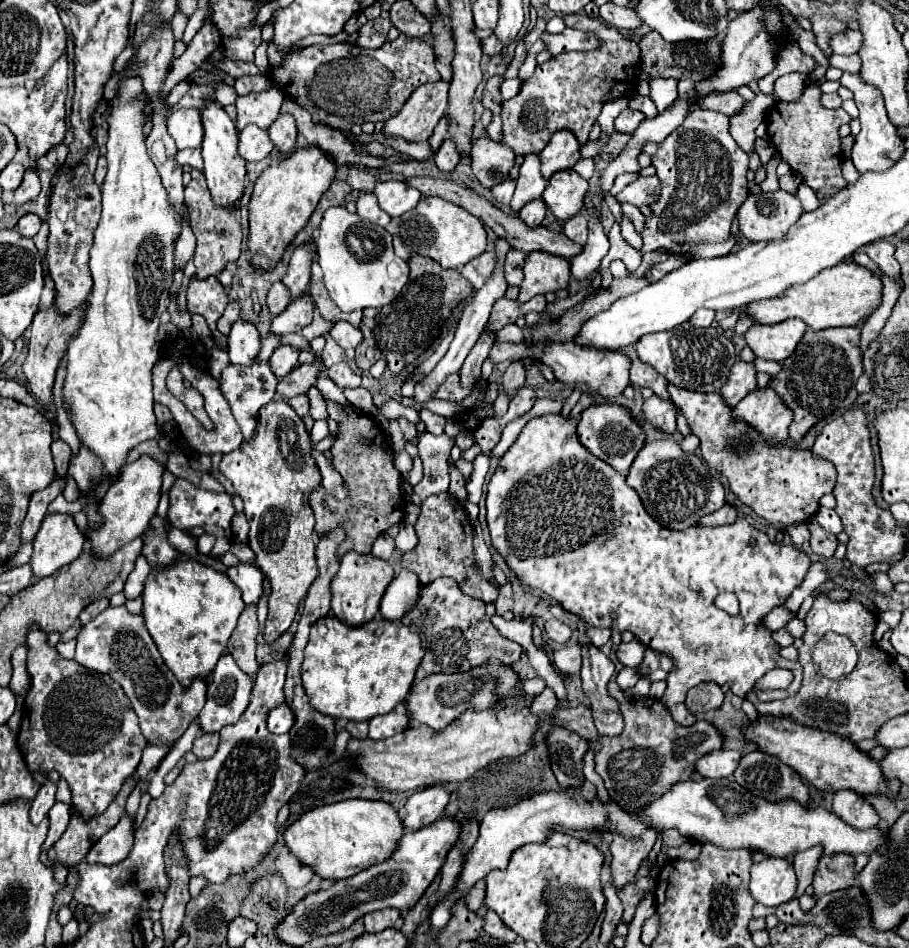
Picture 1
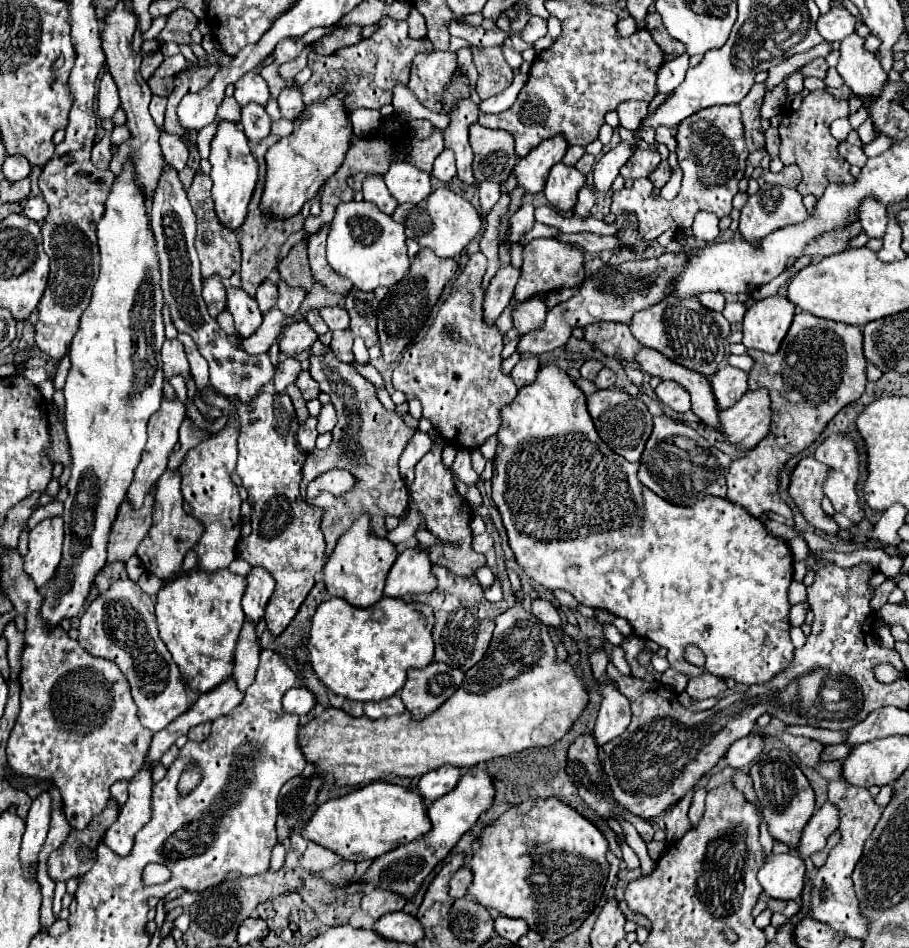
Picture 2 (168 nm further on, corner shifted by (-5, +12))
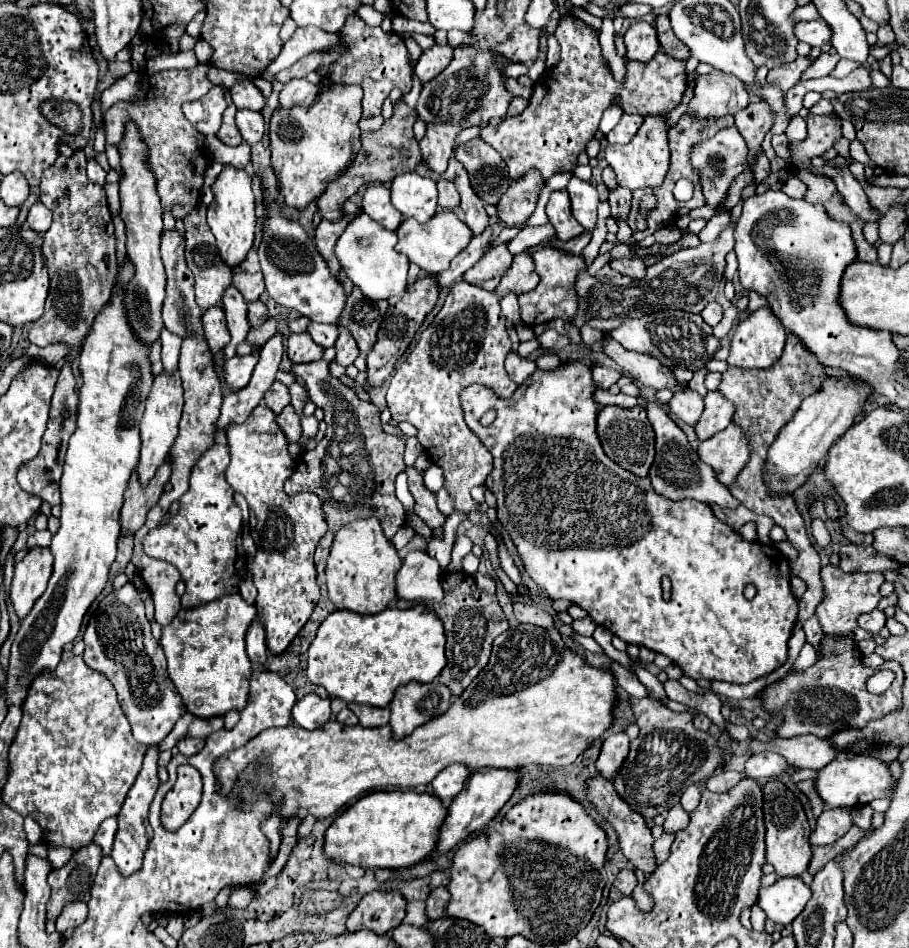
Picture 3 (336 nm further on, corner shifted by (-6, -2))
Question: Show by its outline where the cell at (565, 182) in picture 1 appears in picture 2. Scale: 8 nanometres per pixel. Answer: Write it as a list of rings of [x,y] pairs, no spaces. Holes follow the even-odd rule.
[[[559,162],[551,168],[543,192],[555,210],[569,212],[577,202],[577,192],[581,184],[585,184],[585,176],[577,168]]]

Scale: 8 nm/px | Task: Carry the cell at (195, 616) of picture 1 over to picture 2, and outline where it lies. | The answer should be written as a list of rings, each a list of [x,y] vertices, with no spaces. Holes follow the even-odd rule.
[[[253,568],[247,580],[243,576],[231,574],[229,570],[213,574],[191,570],[163,584],[155,604],[159,636],[167,644],[189,688],[197,692],[209,692],[233,676],[235,642],[239,638],[241,626],[245,618],[253,624],[259,624],[265,614],[265,604],[273,594],[273,588],[273,578],[269,578],[269,572],[265,572],[263,568]]]

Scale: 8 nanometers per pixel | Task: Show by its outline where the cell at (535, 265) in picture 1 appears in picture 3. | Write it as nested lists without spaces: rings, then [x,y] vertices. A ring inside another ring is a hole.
[[[544,246],[544,248],[538,248],[532,254],[532,260],[534,260],[536,272],[540,276],[540,284],[532,292],[526,292],[526,294],[518,296],[524,324],[526,326],[536,326],[536,324],[550,322],[550,320],[556,320],[556,318],[562,318],[564,322],[568,322],[576,314],[576,308],[578,308],[574,284],[576,284],[578,272],[584,270],[584,266],[586,266],[584,258]]]

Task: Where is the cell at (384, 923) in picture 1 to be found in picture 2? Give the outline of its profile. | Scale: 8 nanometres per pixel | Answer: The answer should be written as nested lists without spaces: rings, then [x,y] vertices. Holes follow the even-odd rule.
[[[369,890],[363,894],[361,900],[361,910],[367,912],[373,920],[381,918],[383,914],[395,912],[395,910],[403,910],[407,898],[399,896],[391,890]]]

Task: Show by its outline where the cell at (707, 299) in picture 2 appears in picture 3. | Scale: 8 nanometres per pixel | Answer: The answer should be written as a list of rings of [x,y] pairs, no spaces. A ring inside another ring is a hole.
[[[710,302],[702,312],[700,316],[710,324],[710,326],[716,326],[720,320],[722,320],[722,306],[718,302]]]

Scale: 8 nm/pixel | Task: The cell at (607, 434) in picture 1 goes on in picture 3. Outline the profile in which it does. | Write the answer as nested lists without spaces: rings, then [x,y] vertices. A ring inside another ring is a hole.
[[[604,406],[598,412],[598,438],[610,460],[620,464],[624,470],[636,476],[648,476],[648,470],[654,462],[654,430],[642,406],[620,408]]]

